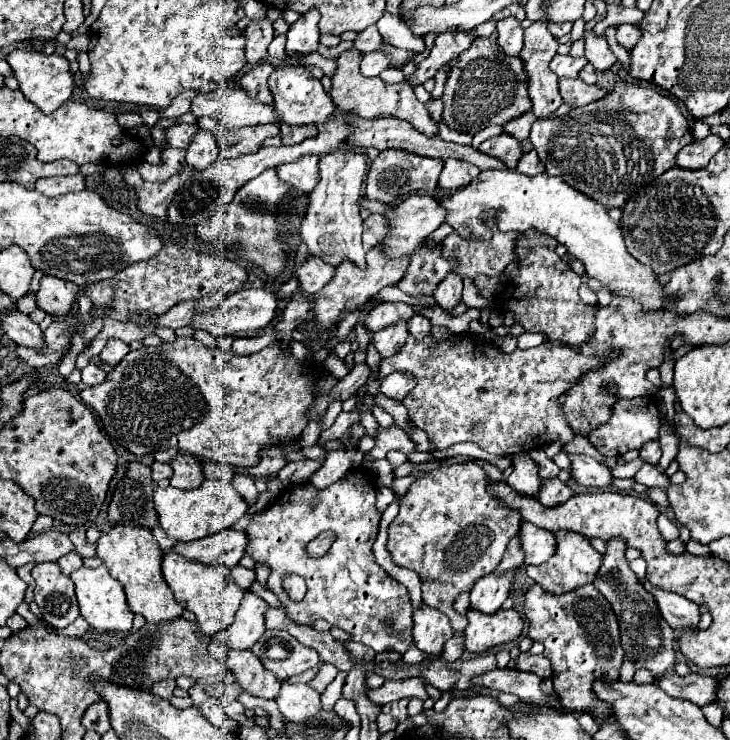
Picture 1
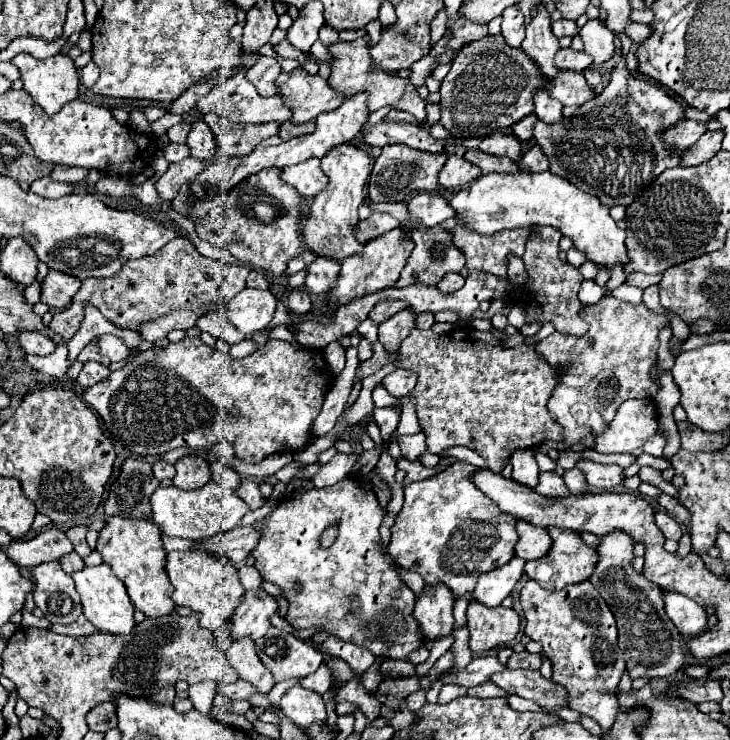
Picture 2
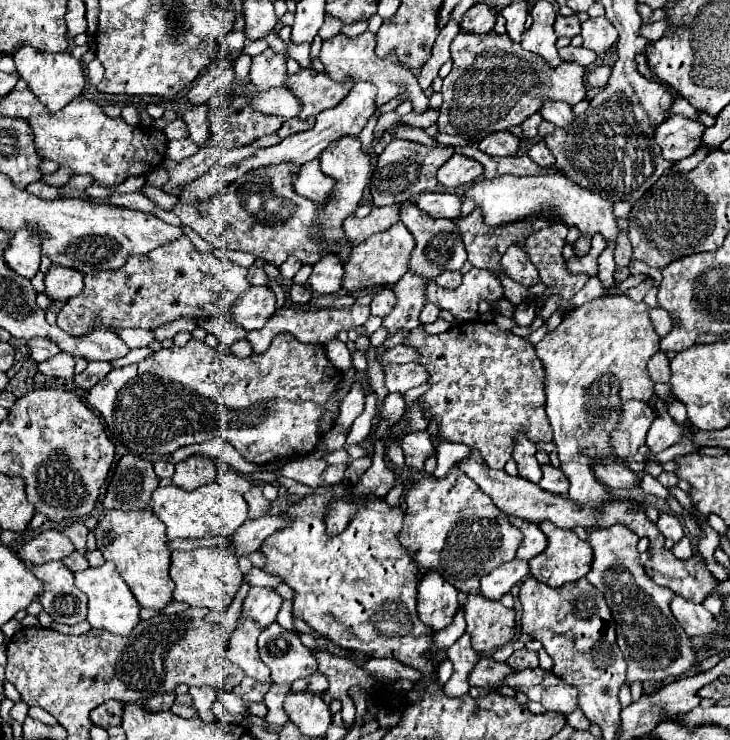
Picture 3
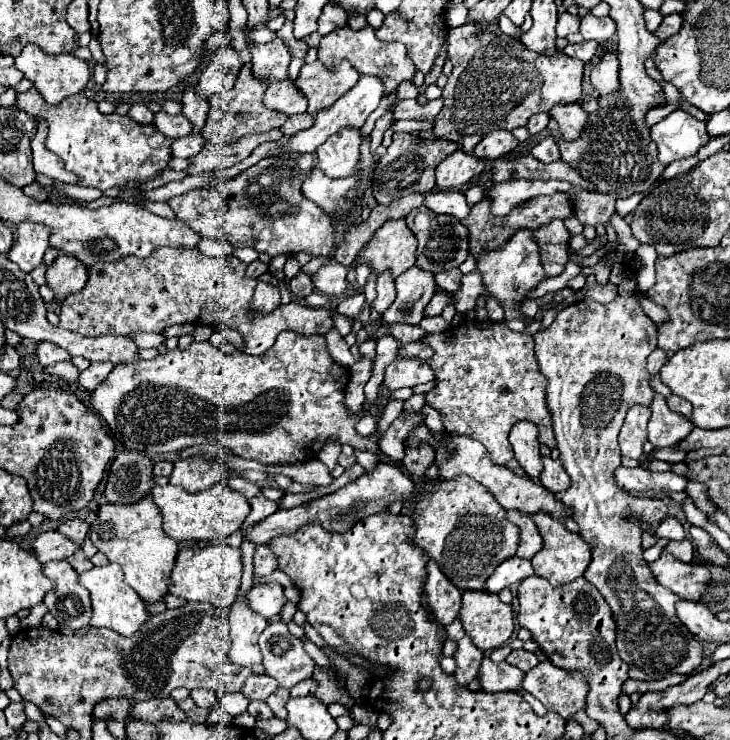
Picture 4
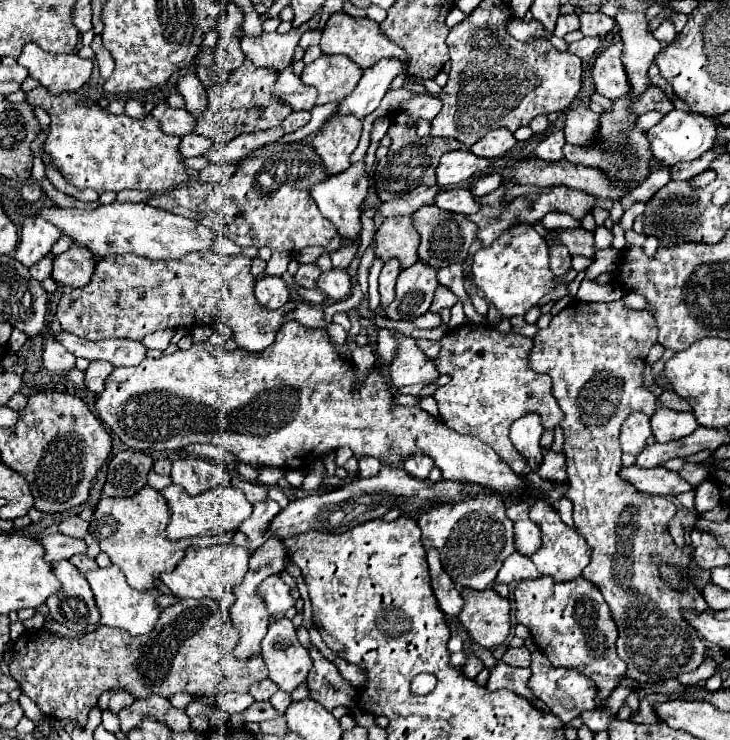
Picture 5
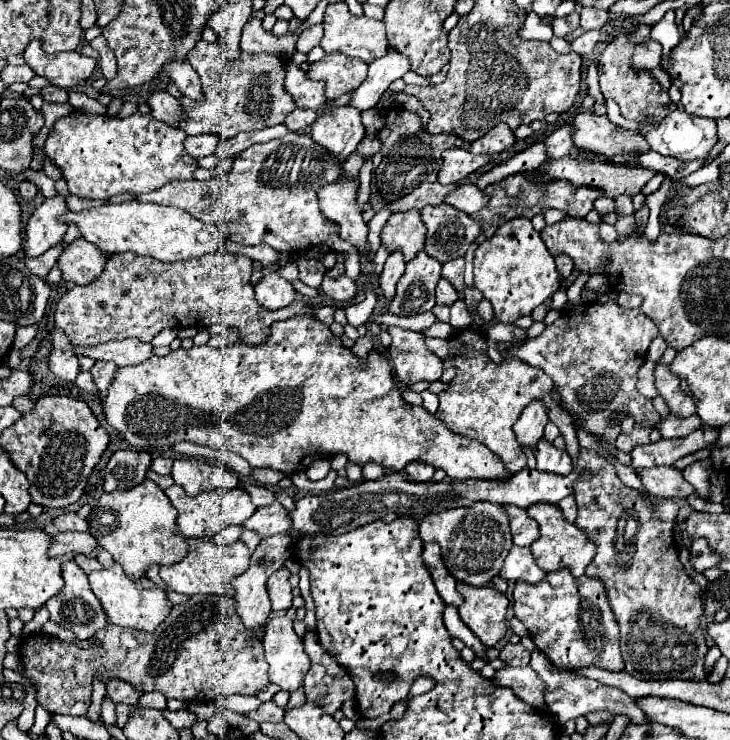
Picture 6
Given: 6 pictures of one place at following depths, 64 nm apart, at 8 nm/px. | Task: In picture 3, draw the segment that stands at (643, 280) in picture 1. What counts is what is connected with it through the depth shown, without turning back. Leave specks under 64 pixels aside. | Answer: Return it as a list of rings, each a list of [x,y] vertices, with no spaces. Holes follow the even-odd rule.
[[[500,176],[494,180],[482,180],[468,188],[462,194],[464,198],[474,198],[476,206],[482,210],[484,222],[488,226],[498,226],[512,220],[522,220],[534,214],[548,214],[552,218],[558,218],[566,226],[578,226],[582,234],[594,236],[596,232],[604,234],[606,244],[616,238],[618,226],[616,218],[612,214],[612,202],[602,198],[600,194],[582,188],[568,180],[566,176]]]

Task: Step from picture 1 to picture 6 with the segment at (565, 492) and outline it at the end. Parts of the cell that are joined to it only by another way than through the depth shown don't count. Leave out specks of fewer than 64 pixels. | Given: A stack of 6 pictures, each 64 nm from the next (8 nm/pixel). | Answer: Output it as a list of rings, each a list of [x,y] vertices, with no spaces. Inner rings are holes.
[[[538,440],[538,444],[534,446],[536,450],[536,460],[538,460],[538,470],[544,472],[554,472],[554,474],[568,474],[572,470],[572,462],[570,456],[564,450],[558,450],[552,442],[548,440]]]

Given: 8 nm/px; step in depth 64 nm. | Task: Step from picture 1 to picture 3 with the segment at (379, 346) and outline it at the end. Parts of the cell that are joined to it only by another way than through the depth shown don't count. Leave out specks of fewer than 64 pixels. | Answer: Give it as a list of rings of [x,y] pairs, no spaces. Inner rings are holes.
[[[406,272],[396,284],[394,284],[394,294],[396,294],[396,306],[394,310],[384,316],[384,324],[390,332],[396,332],[400,328],[418,328],[420,326],[420,312],[426,304],[426,286],[428,278],[418,276],[414,272]]]

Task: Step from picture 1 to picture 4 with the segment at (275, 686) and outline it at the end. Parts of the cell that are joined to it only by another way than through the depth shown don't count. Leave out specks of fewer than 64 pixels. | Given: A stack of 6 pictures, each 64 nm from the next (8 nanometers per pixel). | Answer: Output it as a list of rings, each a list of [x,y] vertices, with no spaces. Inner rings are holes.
[[[238,596],[230,608],[230,636],[232,636],[230,660],[234,664],[242,664],[256,674],[264,674],[258,638],[266,626],[268,620],[248,606],[248,598]]]

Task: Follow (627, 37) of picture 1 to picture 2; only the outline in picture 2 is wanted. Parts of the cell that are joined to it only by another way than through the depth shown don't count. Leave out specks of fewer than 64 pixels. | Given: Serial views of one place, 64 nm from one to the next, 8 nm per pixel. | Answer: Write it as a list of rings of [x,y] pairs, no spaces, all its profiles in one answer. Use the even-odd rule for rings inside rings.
[[[630,24],[628,26],[628,36],[632,36],[632,40],[636,40],[638,44],[648,40],[648,36],[652,36],[652,32],[654,30],[650,24]]]

